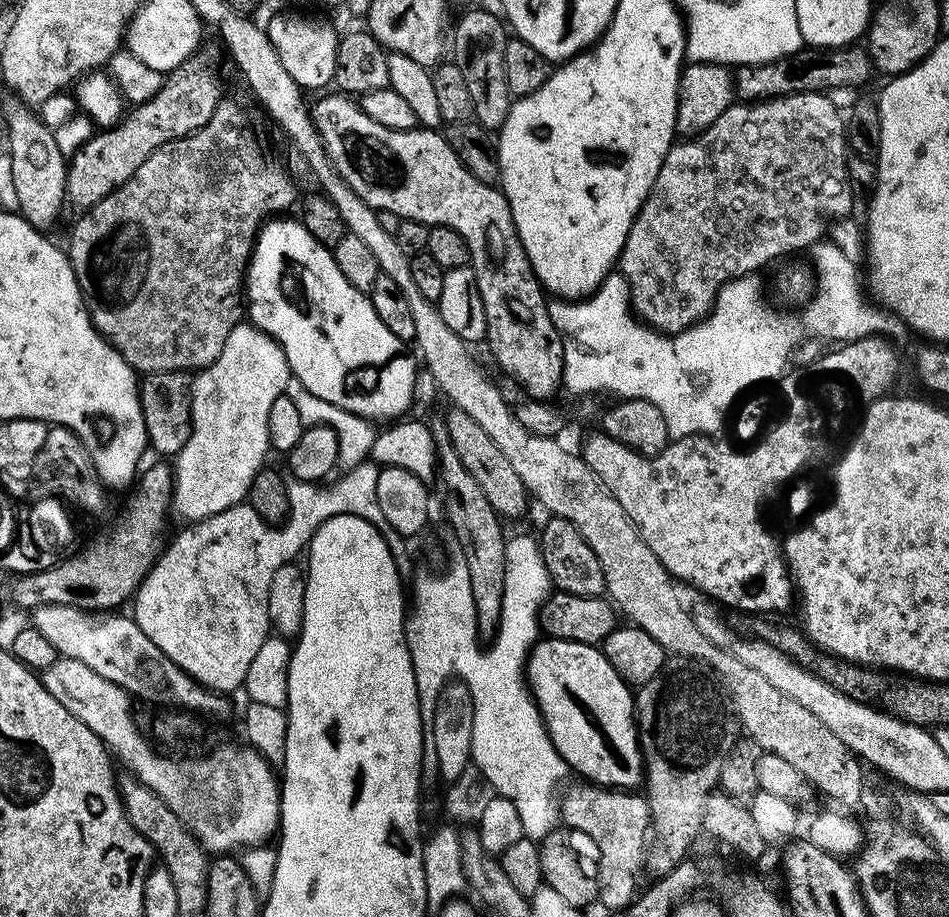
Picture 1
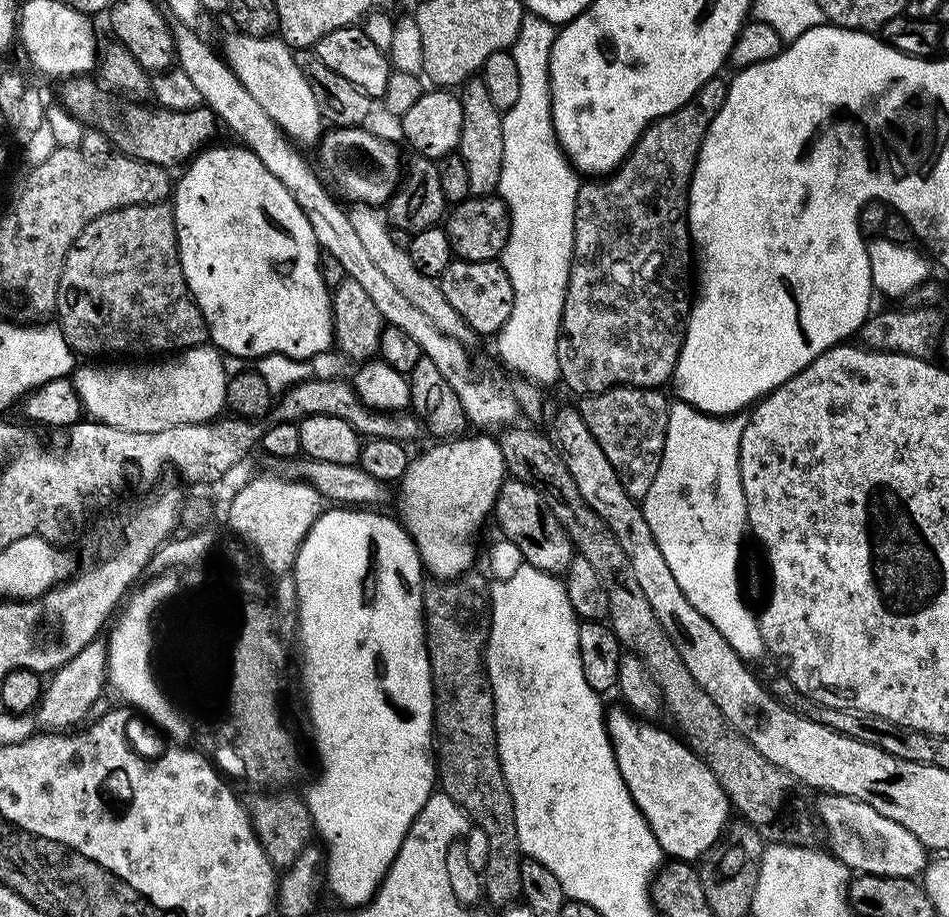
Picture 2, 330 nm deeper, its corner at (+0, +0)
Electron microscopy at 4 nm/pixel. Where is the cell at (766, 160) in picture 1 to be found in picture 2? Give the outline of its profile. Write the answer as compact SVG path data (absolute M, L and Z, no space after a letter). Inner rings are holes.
M717 78L706 82L696 91L694 98L690 98L690 102L686 102L678 110L674 110L670 114L666 114L661 120L656 120L641 134L638 142L632 147L632 153L626 157L619 168L615 169L607 178L596 178L593 184L588 182L581 183L578 190L578 198L576 199L576 209L574 210L574 246L572 247L572 265L568 271L568 293L564 299L564 309L560 315L560 333L558 334L558 370L560 371L560 380L570 391L576 392L577 397L593 396L599 392L605 392L607 388L613 388L618 384L631 384L633 388L660 388L664 383L673 379L676 371L676 363L678 362L678 354L680 347L684 341L684 326L688 322L688 313L692 311L692 301L694 299L694 249L692 247L692 238L688 230L688 183L692 181L692 171L696 169L696 159L700 153L700 144L704 140L706 130L710 130L710 122L714 122L714 118L718 114L718 110L722 110L722 102L726 102L726 94L728 93L729 81L723 78Z

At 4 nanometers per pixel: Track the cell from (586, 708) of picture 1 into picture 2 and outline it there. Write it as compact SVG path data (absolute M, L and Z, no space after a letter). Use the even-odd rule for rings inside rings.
M619 707L607 709L608 737L612 740L612 749L616 755L618 770L622 774L622 782L626 782L650 830L654 830L654 838L658 838L660 849L664 852L665 857L676 862L696 862L707 857L729 827L730 801L728 795L722 790L718 778L714 778L710 766L706 766L703 758L697 756L683 739L675 735L672 737L670 733L655 728L652 725L655 723L637 718L627 707Z

